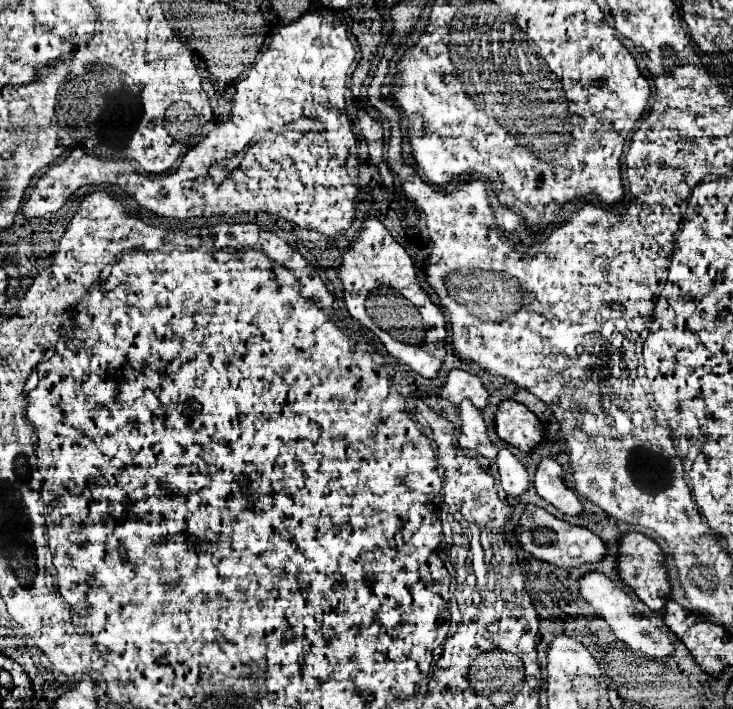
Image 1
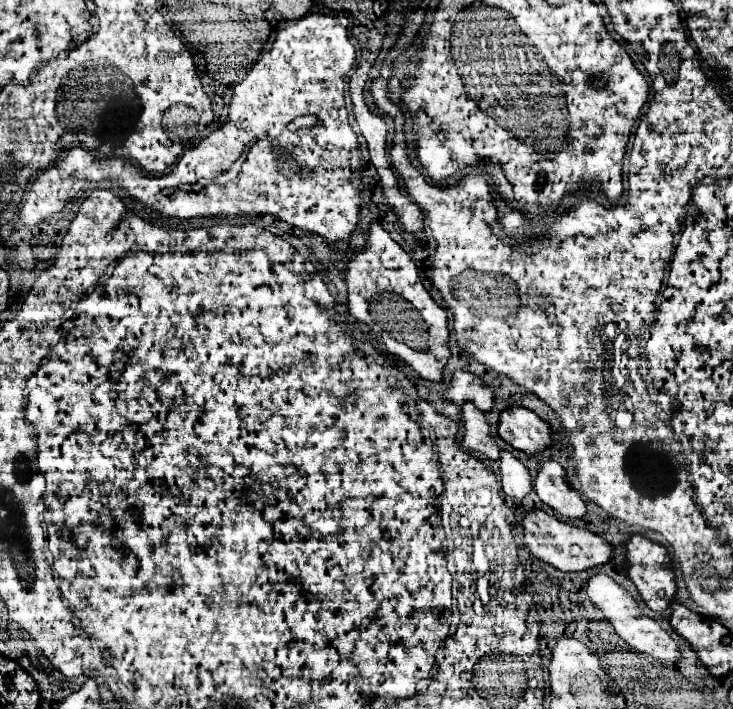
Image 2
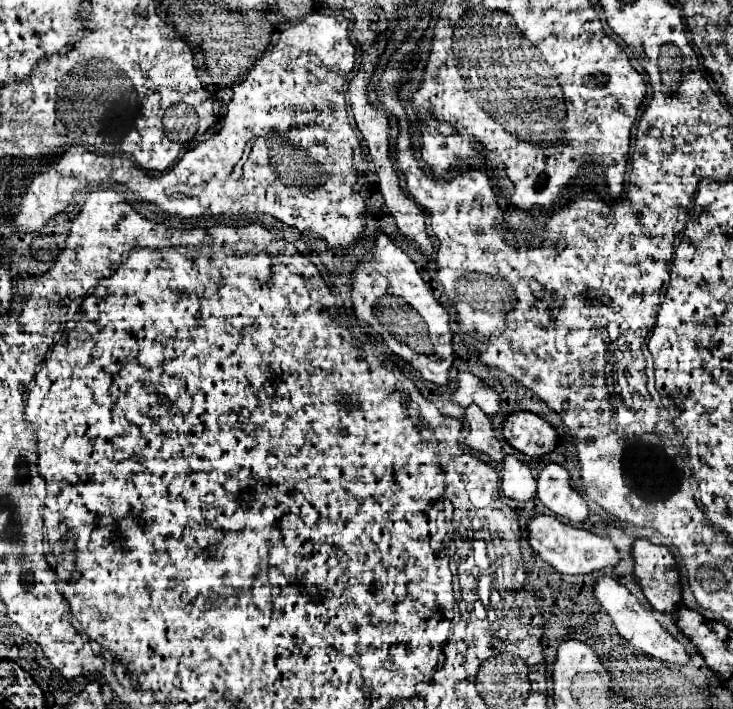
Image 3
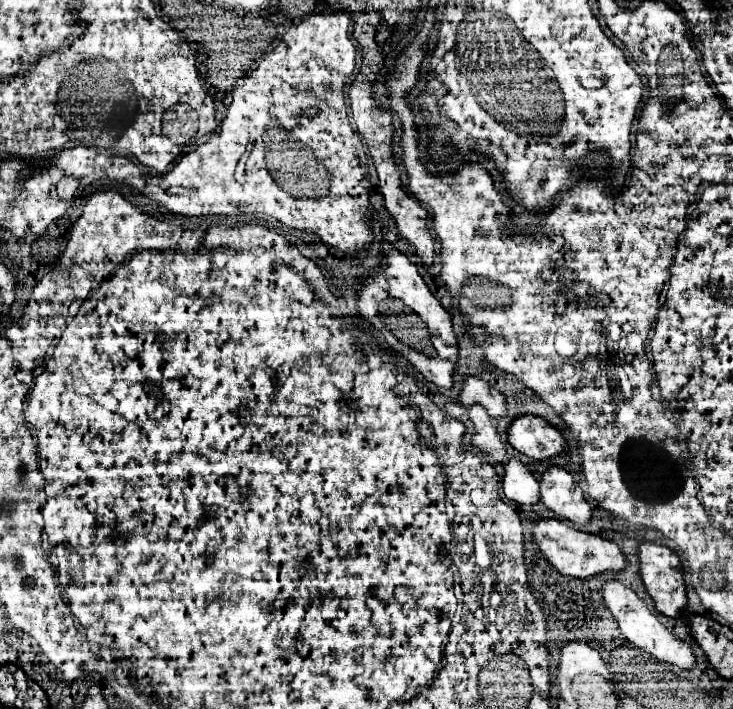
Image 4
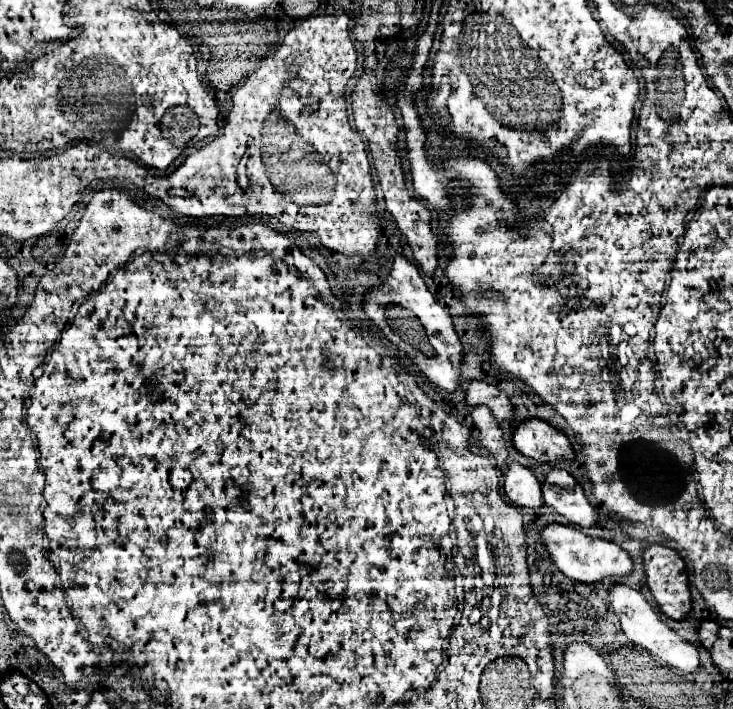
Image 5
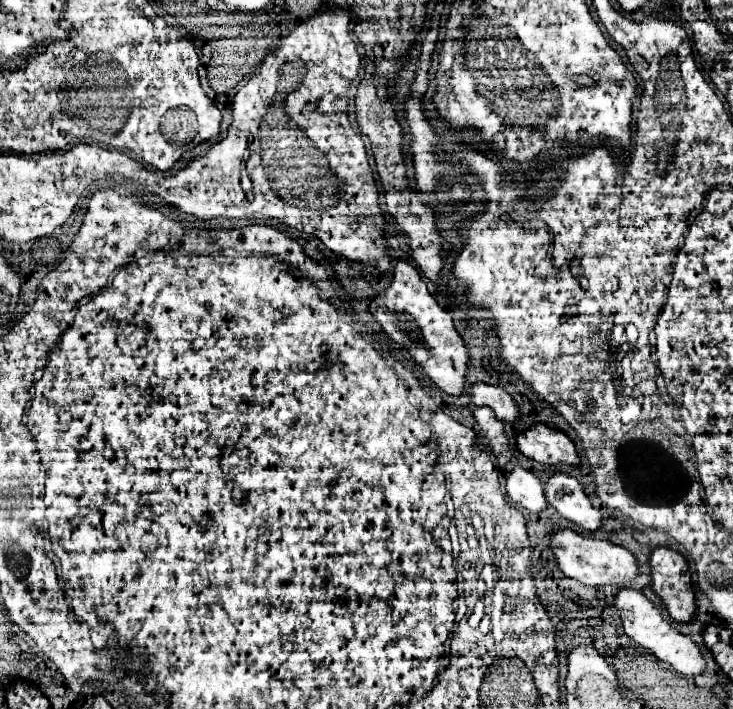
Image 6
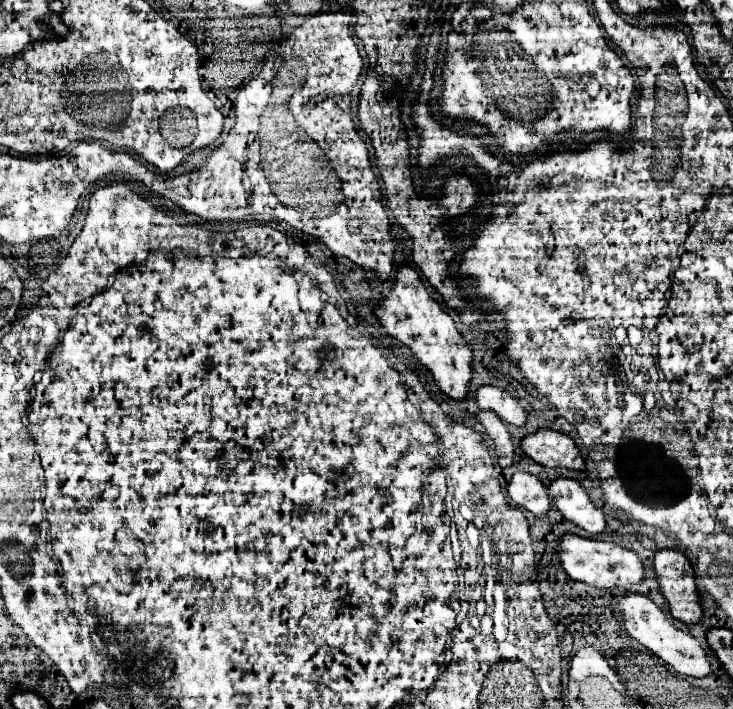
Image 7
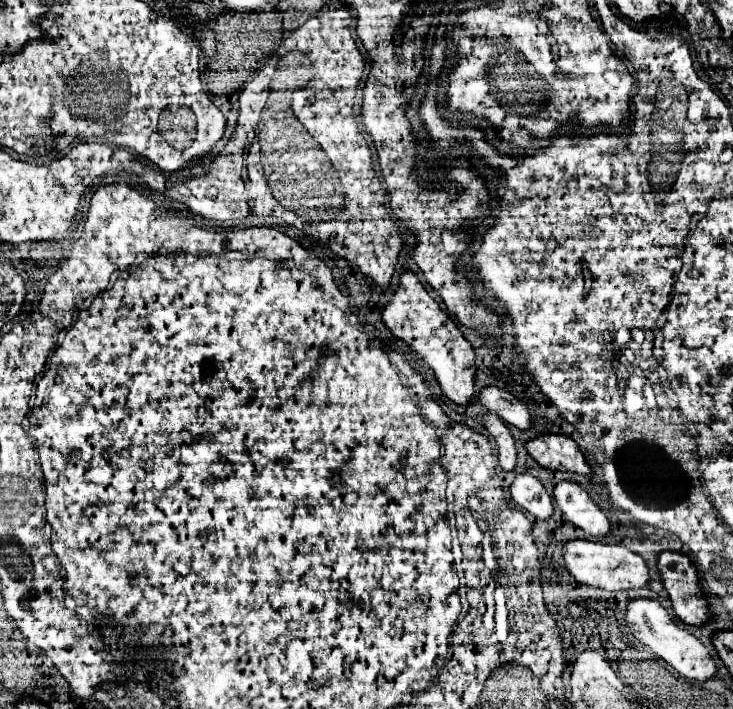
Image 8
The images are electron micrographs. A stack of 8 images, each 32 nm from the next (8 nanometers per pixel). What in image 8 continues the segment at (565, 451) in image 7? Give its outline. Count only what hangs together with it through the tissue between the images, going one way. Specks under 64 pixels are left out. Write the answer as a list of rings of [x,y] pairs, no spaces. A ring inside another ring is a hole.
[[[546,432],[526,440],[526,450],[544,468],[590,474],[588,462],[584,460],[578,444],[570,436]]]

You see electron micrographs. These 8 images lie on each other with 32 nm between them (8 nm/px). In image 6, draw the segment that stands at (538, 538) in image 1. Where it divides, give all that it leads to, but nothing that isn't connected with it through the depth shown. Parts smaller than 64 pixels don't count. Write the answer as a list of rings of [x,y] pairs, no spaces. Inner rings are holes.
[[[556,528],[554,532],[550,532],[550,548],[556,556],[560,570],[568,578],[574,578],[586,586],[606,586],[608,584],[614,588],[622,588],[622,586],[630,586],[634,576],[638,574],[636,558],[626,548],[612,544],[608,540],[584,536],[570,528]]]

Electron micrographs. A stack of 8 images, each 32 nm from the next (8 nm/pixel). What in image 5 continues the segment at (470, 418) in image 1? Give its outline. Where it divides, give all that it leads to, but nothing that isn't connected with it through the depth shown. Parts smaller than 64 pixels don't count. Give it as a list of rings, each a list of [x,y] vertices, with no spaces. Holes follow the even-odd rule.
[[[474,406],[470,416],[472,416],[474,426],[478,430],[478,446],[488,450],[496,458],[498,464],[504,464],[508,458],[508,450],[506,450],[506,444],[502,440],[502,432],[500,432],[494,416],[484,406]]]

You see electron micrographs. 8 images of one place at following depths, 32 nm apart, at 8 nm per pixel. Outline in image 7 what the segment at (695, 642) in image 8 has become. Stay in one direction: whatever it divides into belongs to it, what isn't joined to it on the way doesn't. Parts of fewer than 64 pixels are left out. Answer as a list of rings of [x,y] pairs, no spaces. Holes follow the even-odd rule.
[[[626,592],[622,596],[622,618],[624,618],[628,636],[636,638],[638,642],[650,642],[648,650],[652,654],[656,654],[658,658],[666,658],[666,664],[670,664],[674,670],[678,668],[678,674],[700,678],[710,672],[710,662],[706,658],[704,648],[698,644],[698,640],[694,636],[678,630],[670,622],[670,618],[664,614],[664,610],[658,604],[654,604],[648,596],[636,594],[636,592]]]

